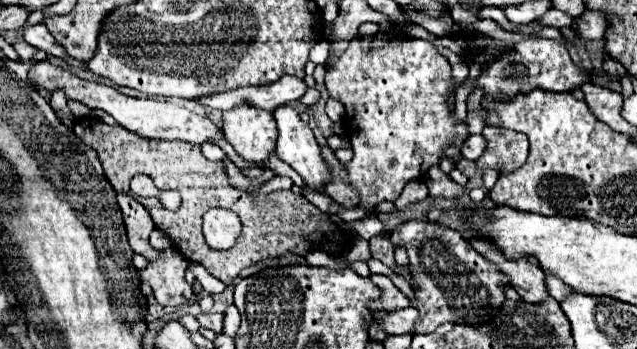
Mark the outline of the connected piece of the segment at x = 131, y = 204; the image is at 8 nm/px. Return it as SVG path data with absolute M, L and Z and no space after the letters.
M118 194L118 206L124 214L124 224L126 224L126 232L128 232L128 242L132 246L132 250L136 254L142 254L148 260L158 260L162 252L154 250L148 244L148 236L150 232L156 228L150 214L146 214L146 208L142 208L134 198L126 196L126 194Z

